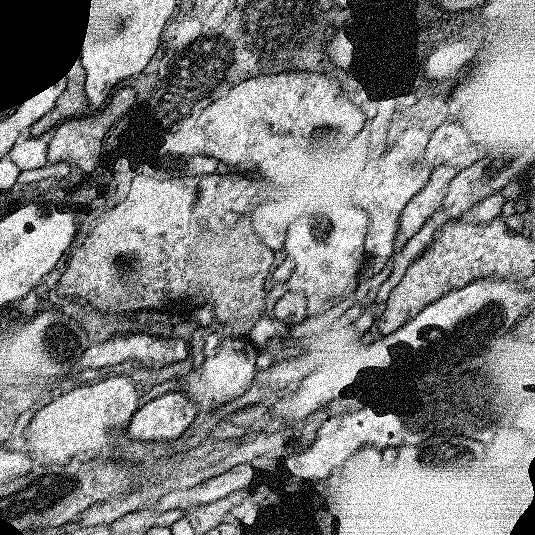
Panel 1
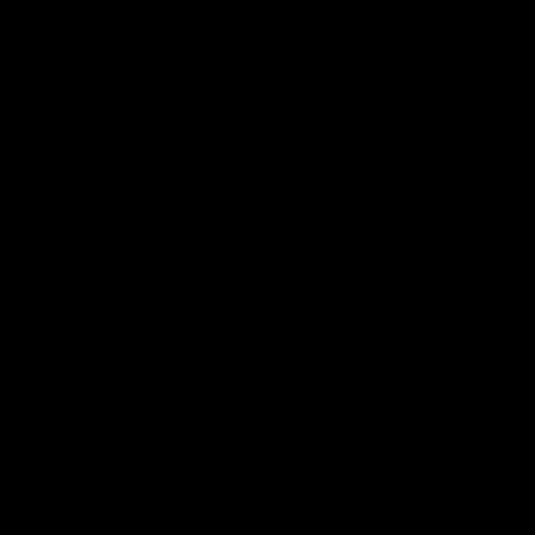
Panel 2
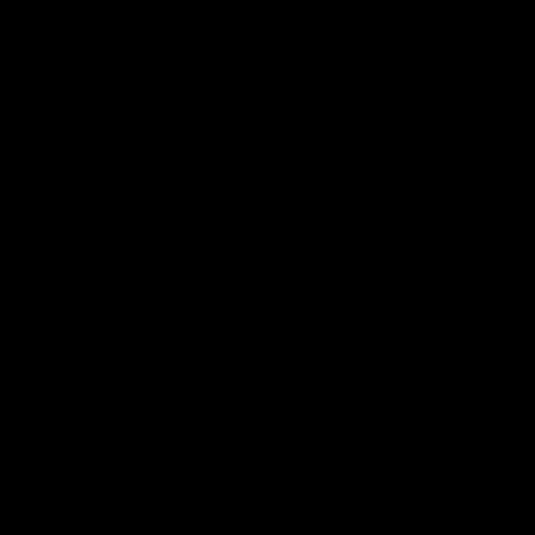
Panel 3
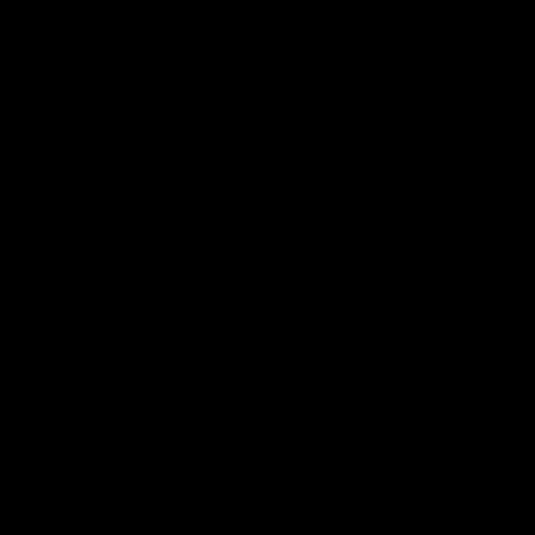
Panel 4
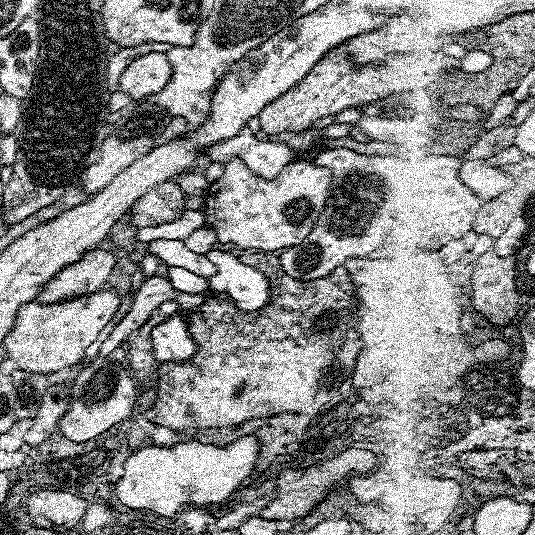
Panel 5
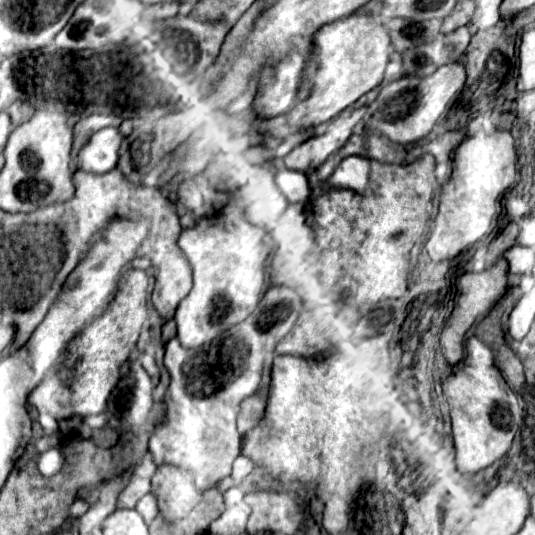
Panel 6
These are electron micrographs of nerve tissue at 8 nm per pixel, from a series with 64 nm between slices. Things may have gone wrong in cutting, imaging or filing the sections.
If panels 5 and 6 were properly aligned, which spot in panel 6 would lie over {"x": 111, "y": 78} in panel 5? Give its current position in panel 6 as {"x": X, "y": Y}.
{"x": 109, "y": 118}

